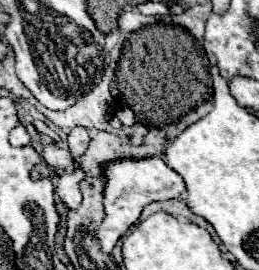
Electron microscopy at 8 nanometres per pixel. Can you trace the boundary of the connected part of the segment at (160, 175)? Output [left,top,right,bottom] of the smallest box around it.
[98,156,186,254]

